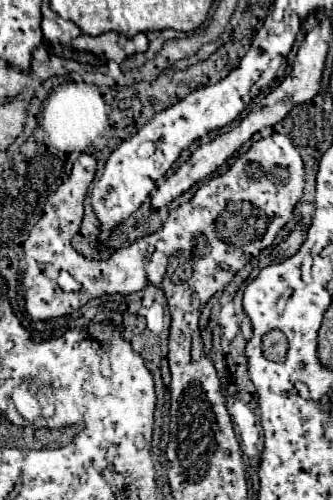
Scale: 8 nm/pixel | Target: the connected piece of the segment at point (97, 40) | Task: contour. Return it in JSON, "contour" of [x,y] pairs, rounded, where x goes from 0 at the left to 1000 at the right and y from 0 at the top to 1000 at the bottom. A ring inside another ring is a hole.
{"contour":[[[351,62],[303,66],[291,74],[279,70],[237,70],[231,78],[213,82],[213,90],[237,102],[267,102],[267,106],[309,106],[321,118],[363,126],[375,114],[411,106],[411,102],[441,102],[441,74],[435,66],[411,66],[405,74],[375,74]]]}

